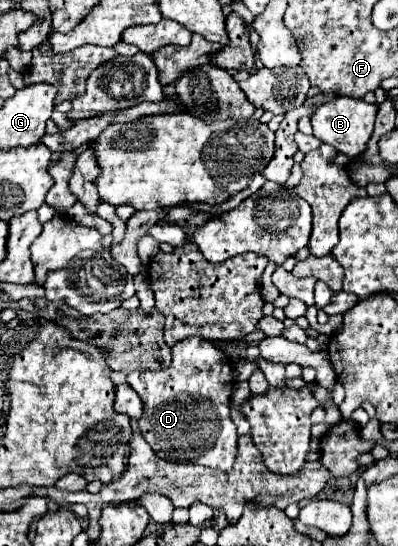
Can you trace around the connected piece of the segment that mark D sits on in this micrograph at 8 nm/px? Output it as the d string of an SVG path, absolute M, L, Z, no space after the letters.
M201 337L175 343L171 353L173 361L163 371L127 373L127 383L143 401L143 417L137 421L139 431L163 459L229 471L237 457L237 431L229 415L233 369L223 351Z

